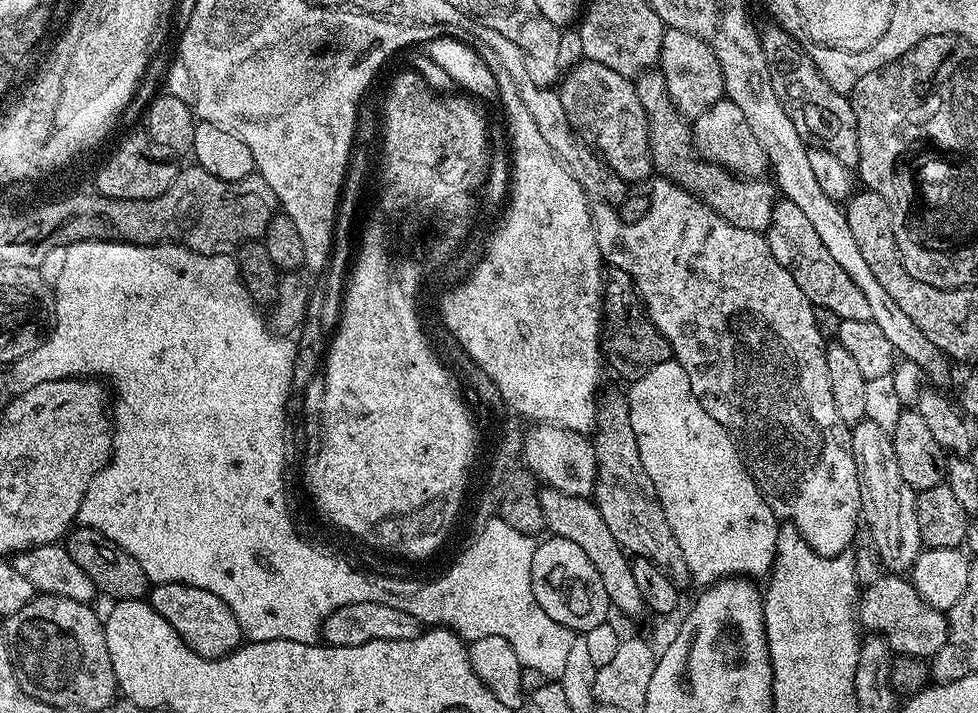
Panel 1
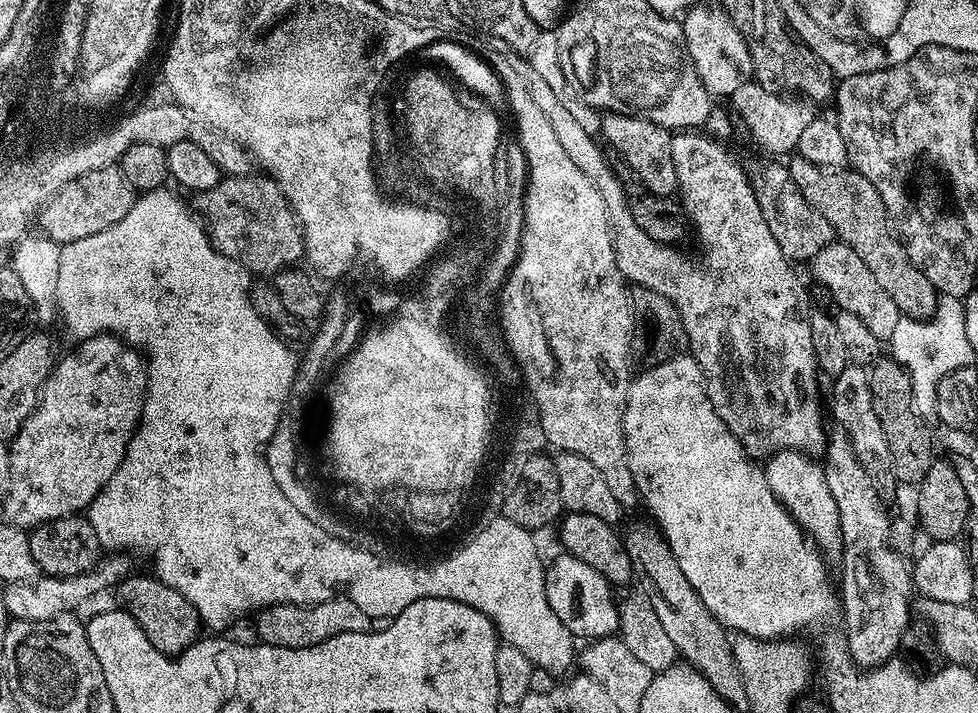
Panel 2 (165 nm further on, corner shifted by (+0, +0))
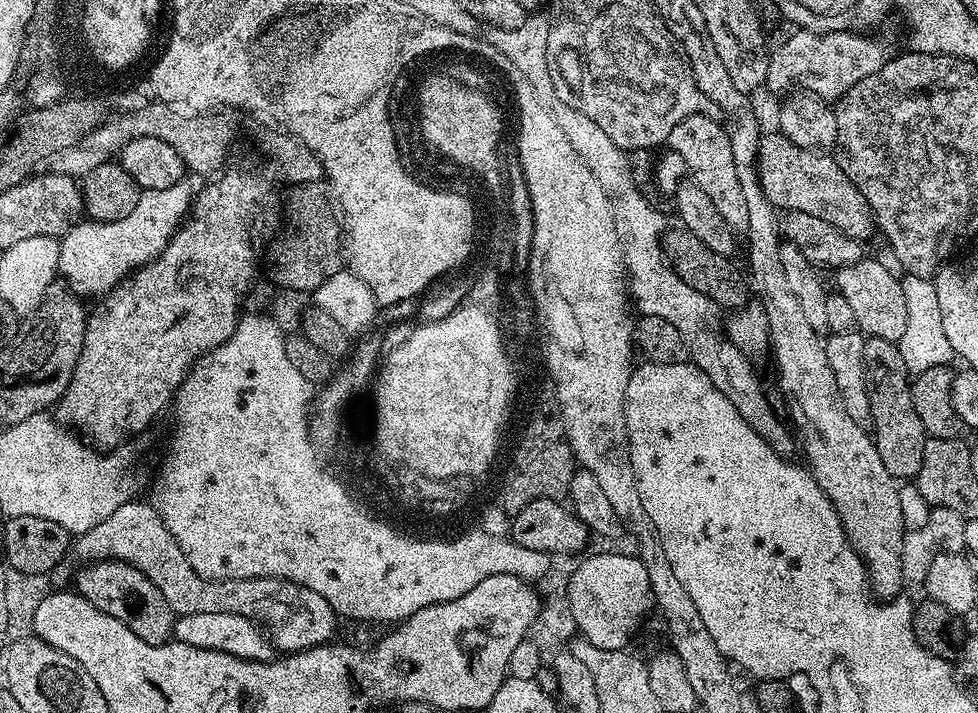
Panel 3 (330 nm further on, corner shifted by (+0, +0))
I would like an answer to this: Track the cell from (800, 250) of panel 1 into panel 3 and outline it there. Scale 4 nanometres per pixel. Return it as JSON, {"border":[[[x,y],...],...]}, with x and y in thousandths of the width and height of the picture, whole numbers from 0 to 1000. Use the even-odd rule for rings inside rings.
{"border":[[[884,362],[858,377],[854,387],[854,408],[873,429],[874,459],[878,464],[913,480],[922,474],[926,459],[926,425],[919,386],[915,387],[902,366]]]}

